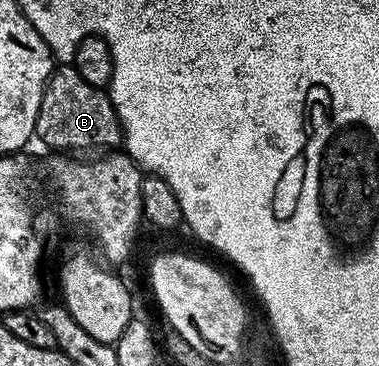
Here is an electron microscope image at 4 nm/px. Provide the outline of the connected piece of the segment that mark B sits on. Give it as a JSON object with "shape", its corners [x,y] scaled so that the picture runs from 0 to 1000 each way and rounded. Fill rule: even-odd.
{"shape":[[[158,178],[140,191],[127,224],[116,230],[95,322],[92,377],[108,380],[121,399],[140,402],[148,418],[211,418],[201,413],[219,402],[314,404],[322,361],[288,251],[237,232],[237,221],[216,221],[198,183]]]}

